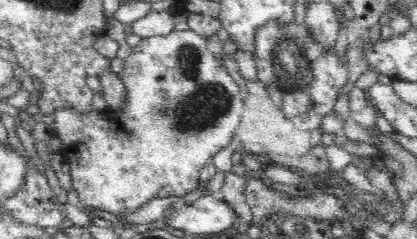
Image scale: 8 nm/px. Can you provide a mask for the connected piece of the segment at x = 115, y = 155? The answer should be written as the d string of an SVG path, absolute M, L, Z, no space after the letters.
M174 29L168 35L151 35L142 38L137 43L137 46L133 47L131 55L124 60L124 67L122 67L122 73L119 74L119 78L121 84L125 87L125 98L121 108L116 111L113 111L110 105L102 107L102 109L96 109L94 105L91 105L89 110L84 110L83 112L78 112L72 106L68 106L55 109L51 114L46 114L42 118L45 126L52 130L54 135L60 137L62 142L60 153L65 163L70 164L72 186L78 193L77 198L79 202L83 207L93 207L96 210L115 215L126 213L126 211L136 211L138 207L157 197L163 188L168 188L173 195L180 197L195 191L198 188L200 171L213 160L219 151L226 149L232 143L245 107L244 94L241 93L240 87L234 82L226 67L208 50L206 39L190 29Z

